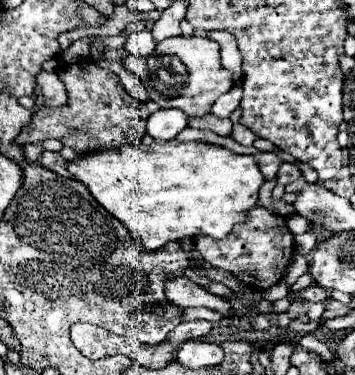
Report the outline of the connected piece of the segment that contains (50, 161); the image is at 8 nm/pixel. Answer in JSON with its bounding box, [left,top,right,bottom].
[37,151,71,177]

